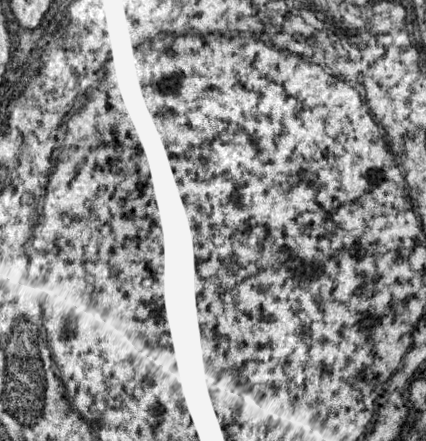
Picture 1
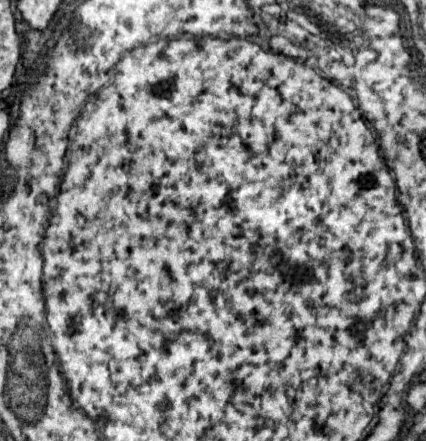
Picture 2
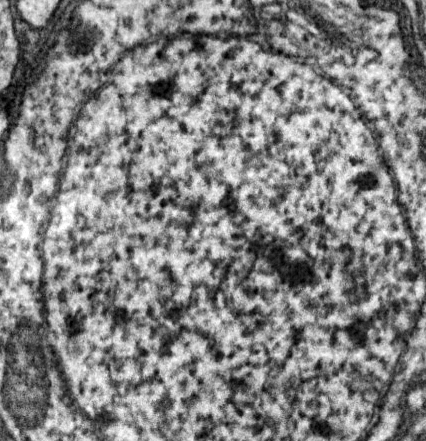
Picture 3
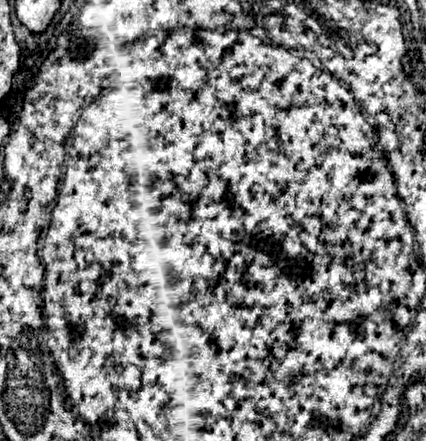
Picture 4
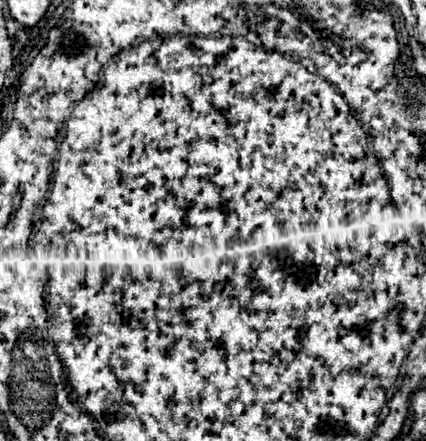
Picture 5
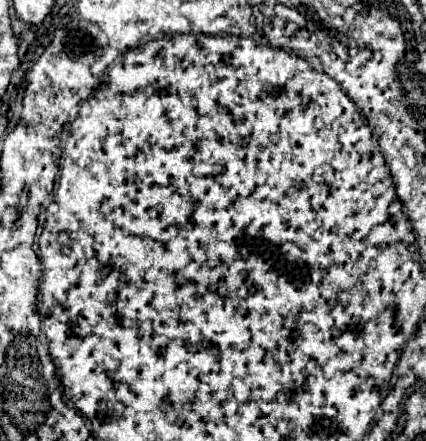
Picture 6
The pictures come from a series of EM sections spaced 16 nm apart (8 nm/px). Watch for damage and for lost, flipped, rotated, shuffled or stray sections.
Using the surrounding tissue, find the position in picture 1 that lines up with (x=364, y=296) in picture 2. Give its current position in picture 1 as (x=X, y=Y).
(x=376, y=291)

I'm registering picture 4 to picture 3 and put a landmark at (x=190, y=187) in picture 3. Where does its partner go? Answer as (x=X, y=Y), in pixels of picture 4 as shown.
(x=189, y=182)

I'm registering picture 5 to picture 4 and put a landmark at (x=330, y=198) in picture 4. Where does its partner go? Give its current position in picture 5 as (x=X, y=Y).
(x=325, y=204)

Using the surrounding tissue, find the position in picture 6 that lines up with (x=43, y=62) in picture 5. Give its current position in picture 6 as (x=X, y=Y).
(x=49, y=61)

